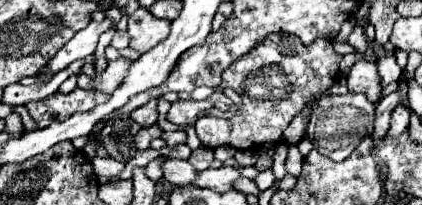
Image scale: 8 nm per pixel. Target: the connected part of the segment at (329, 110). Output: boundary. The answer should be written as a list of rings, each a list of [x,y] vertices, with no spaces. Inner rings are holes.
[[[345,94],[345,96],[321,96],[317,106],[311,112],[311,122],[307,128],[307,138],[323,156],[343,162],[357,144],[373,132],[375,106],[363,94]]]

